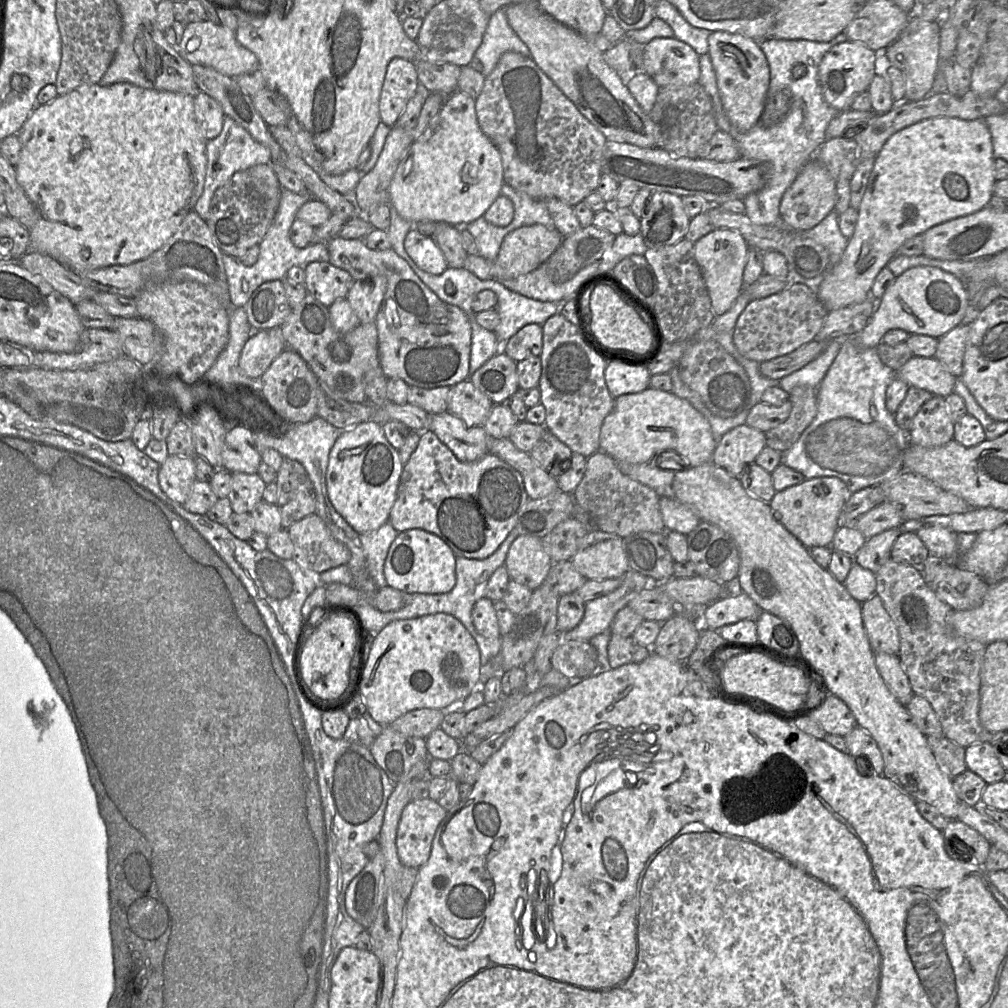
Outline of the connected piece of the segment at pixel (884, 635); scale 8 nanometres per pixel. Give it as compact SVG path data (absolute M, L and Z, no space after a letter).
M875 594L861 605L862 621L874 653L898 655L900 650L897 626L881 598Z

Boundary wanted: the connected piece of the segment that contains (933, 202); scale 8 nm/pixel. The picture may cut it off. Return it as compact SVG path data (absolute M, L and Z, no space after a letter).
M947 116L932 117L909 125L891 135L875 157L874 166L858 208L858 218L854 233L852 237L848 239L847 246L840 261L834 267L827 269L826 272L823 273L824 279L819 286L817 297L826 310L828 312L838 310L846 306L861 303L868 297L871 297L870 290L877 274L888 264L892 257L896 255L896 251L905 240L915 235L922 234L935 225L974 213L987 206L993 195L993 186L996 181L994 177L994 160L991 134L989 128L985 124L984 118L964 120Z

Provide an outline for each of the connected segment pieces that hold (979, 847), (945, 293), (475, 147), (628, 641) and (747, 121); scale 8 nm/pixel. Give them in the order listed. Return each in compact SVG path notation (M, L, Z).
M950 820L943 831L945 850L948 856L960 862L960 844L964 848L969 845L974 849L974 863L983 867L987 860L991 844L978 831L961 822Z
M934 266L911 267L895 278L893 284L879 300L879 305L869 323L854 339L863 348L876 348L884 334L891 329L902 329L909 335L928 335L939 339L962 323L967 304L968 296L961 278Z
M456 90L443 103L439 113L431 119L424 133L414 139L399 162L389 187L389 204L405 220L415 224L429 220L464 227L483 217L491 204L502 194L503 165L499 150L481 130L476 110L476 100L465 92Z
M611 634L608 644L608 666L615 669L624 664L640 663L651 653L651 648L637 644L630 636Z
M714 31L708 37L707 54L716 75L716 83L724 110L731 124L740 131L755 126L764 109L770 85L770 69L759 42L740 34Z

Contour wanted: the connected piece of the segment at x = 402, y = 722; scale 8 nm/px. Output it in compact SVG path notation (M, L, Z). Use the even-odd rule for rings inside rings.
M420 708L402 715L389 726L404 735L426 739L435 729L440 728L443 718L441 709Z

